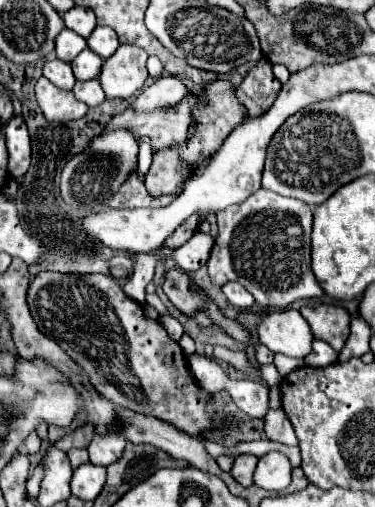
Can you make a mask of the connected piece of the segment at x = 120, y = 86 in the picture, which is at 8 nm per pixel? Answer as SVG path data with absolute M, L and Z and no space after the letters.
M123 44L103 62L99 82L107 98L129 98L139 92L147 80L147 54L139 46Z

